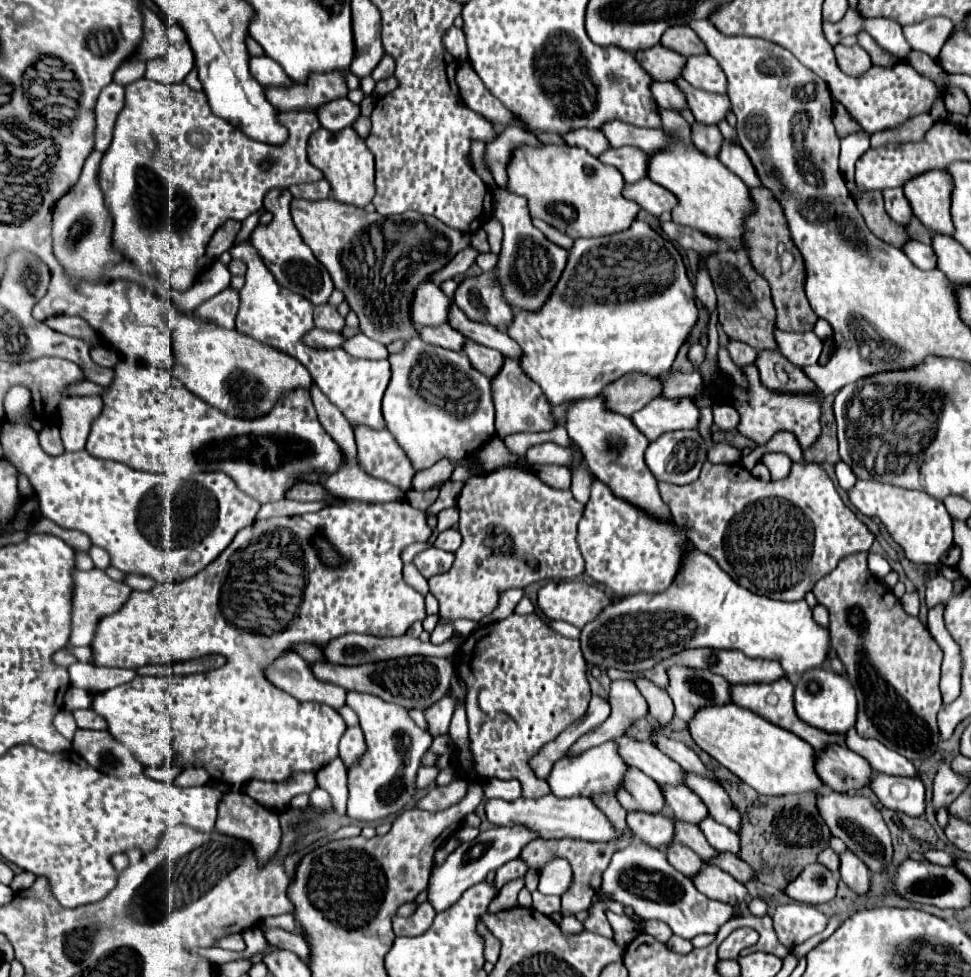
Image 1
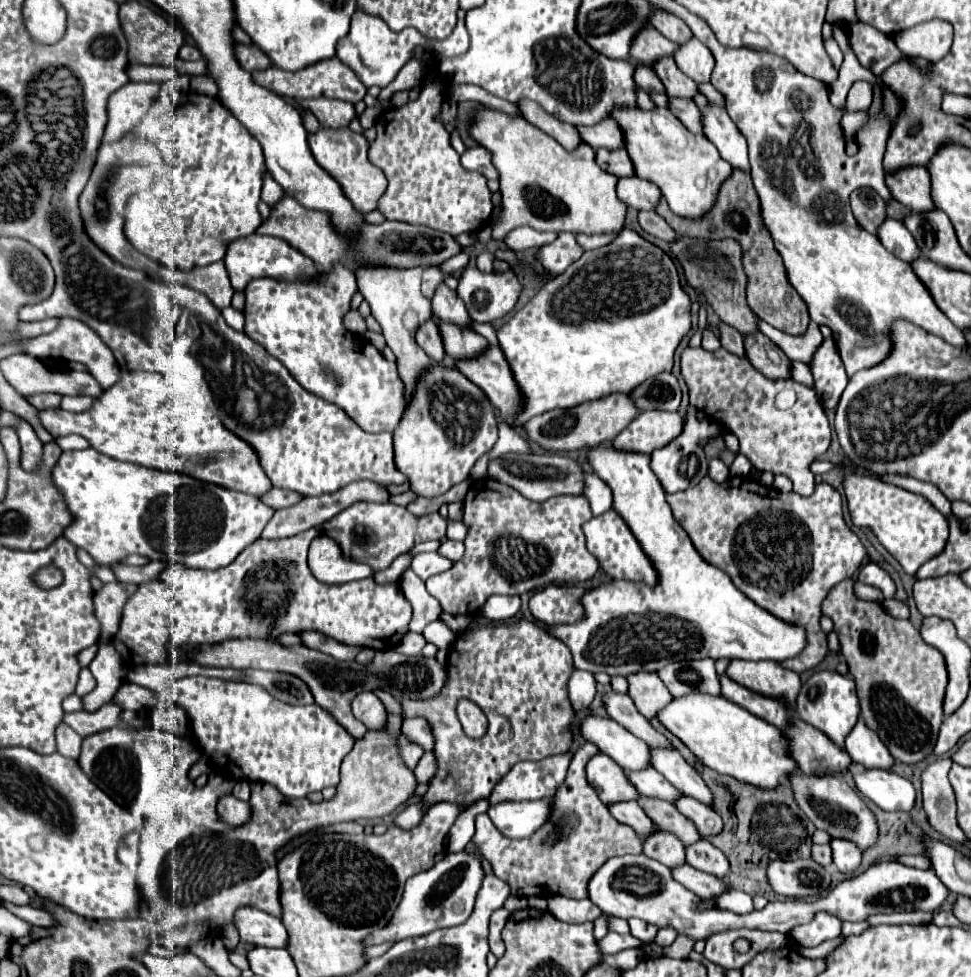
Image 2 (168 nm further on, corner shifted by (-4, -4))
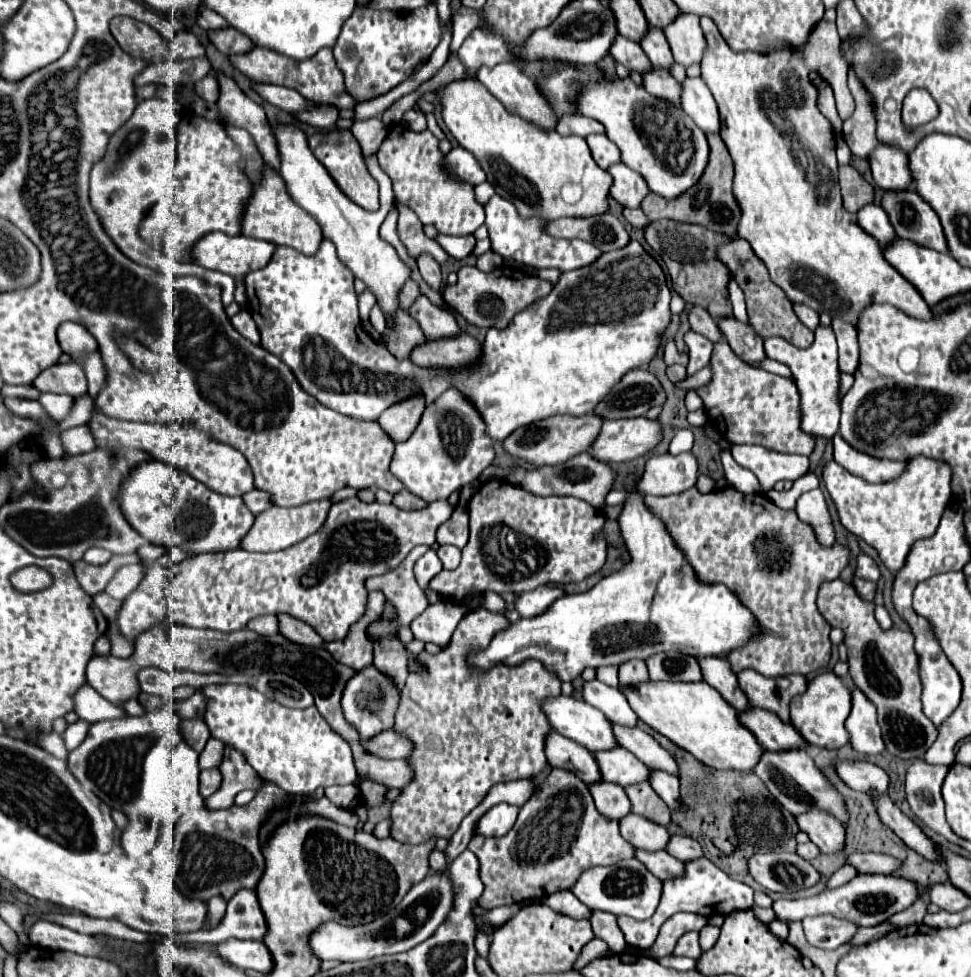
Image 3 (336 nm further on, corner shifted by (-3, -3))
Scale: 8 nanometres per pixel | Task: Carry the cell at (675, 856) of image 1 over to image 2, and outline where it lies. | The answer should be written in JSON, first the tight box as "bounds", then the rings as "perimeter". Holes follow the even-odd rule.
{"bounds":[641,830,685,868],"perimeter":[[[655,830],[649,836],[645,836],[641,842],[643,842],[643,854],[665,864],[667,868],[685,864],[685,846],[671,832]]]}

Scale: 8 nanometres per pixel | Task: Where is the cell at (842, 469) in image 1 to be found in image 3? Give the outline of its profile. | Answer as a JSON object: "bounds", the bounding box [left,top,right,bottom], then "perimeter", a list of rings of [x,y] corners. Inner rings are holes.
{"bounds":[732,445,810,493],"perimeter":[[[732,445],[732,457],[740,467],[750,469],[758,477],[764,493],[772,491],[776,481],[796,481],[806,475],[810,467],[810,459],[804,455],[776,453],[762,445]]]}

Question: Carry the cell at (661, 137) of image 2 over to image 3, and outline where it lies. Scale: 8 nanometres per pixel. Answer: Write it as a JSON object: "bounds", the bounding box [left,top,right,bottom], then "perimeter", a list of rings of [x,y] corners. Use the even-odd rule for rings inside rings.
{"bounds":[578,77,710,199],"perimeter":[[[606,77],[600,83],[590,83],[582,89],[582,93],[578,97],[578,105],[580,105],[580,113],[584,117],[598,119],[606,127],[606,137],[618,145],[618,149],[622,153],[622,163],[628,165],[630,169],[638,171],[654,193],[658,193],[666,199],[676,199],[678,195],[684,195],[684,191],[688,191],[688,187],[696,185],[696,179],[700,179],[700,175],[704,173],[704,167],[708,165],[708,155],[710,155],[706,135],[684,115],[684,111],[676,109],[668,101],[648,95],[648,91],[634,85],[632,79],[618,79],[618,77],[608,79]],[[678,113],[684,115],[684,119],[678,119],[680,127],[690,131],[688,143],[692,145],[692,155],[690,155],[688,163],[684,163],[686,167],[678,165],[676,151],[674,151],[674,139],[668,139],[670,133],[660,131],[662,125],[658,123],[660,119],[678,117]],[[644,121],[652,121],[648,125],[650,129],[644,129]]]}

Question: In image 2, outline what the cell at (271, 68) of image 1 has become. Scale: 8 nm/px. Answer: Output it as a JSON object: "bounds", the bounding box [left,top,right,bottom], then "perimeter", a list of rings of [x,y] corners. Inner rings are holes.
{"bounds":[233,44,271,72],"perimeter":[[[233,44],[233,52],[235,58],[239,62],[239,66],[247,72],[255,72],[255,70],[265,70],[271,66],[269,56],[265,56],[265,52],[261,52],[261,48],[257,48],[255,44]]]}

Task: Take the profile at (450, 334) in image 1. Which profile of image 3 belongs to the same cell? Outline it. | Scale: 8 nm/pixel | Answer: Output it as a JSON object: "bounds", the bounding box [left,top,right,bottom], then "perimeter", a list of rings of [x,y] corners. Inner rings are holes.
{"bounds":[384,311,426,359],"perimeter":[[[400,311],[396,315],[394,329],[388,331],[388,335],[384,337],[384,345],[392,355],[396,355],[396,359],[408,359],[416,343],[426,343],[426,337],[420,331],[416,319],[412,319],[408,311]]]}

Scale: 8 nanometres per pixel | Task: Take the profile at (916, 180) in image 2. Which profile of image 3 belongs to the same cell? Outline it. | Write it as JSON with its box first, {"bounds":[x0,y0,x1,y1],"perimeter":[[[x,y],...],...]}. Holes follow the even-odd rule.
{"bounds":[868,143,912,191],"perimeter":[[[880,143],[868,157],[874,181],[886,191],[906,191],[912,185],[912,171],[908,167],[908,155],[896,147]]]}

